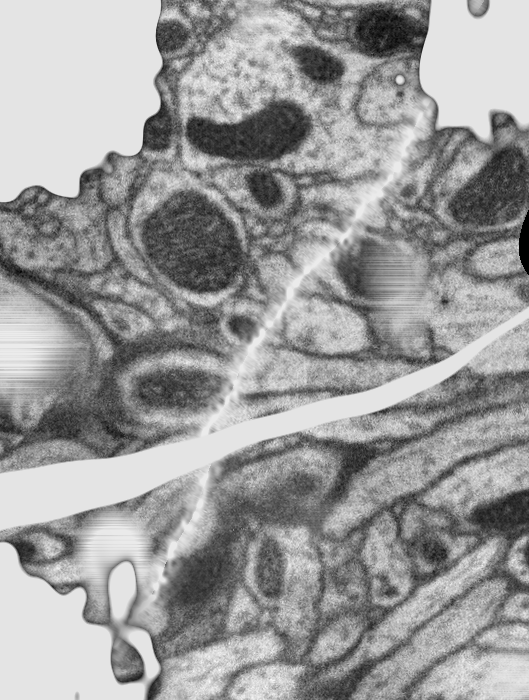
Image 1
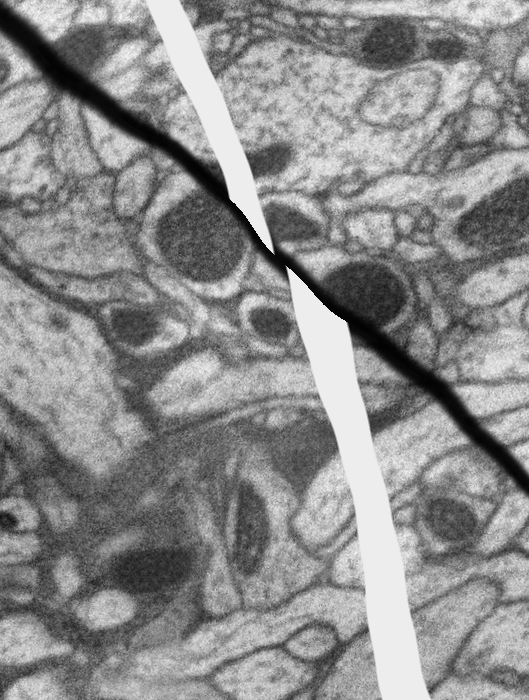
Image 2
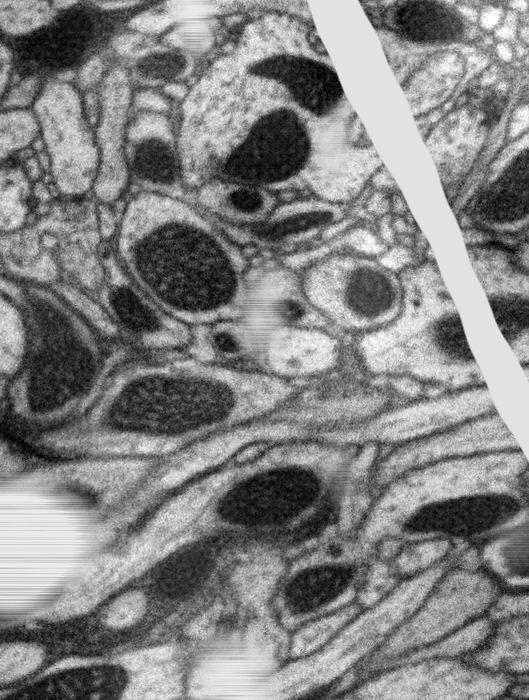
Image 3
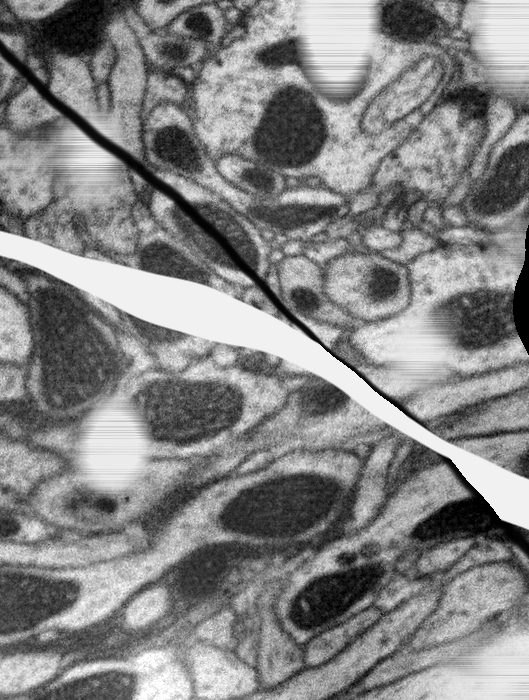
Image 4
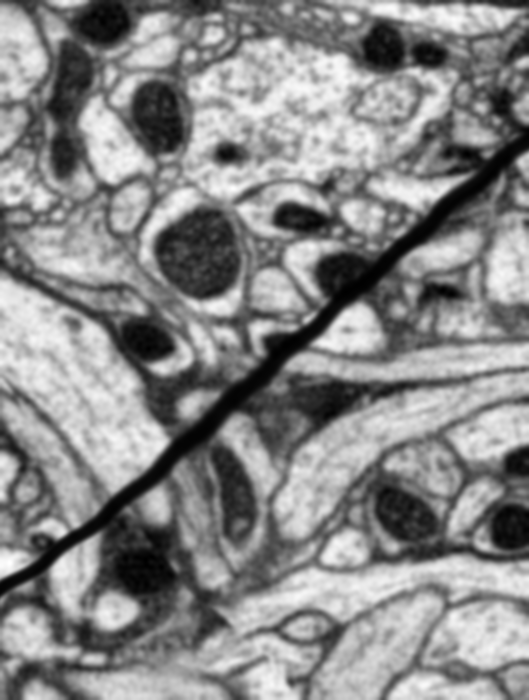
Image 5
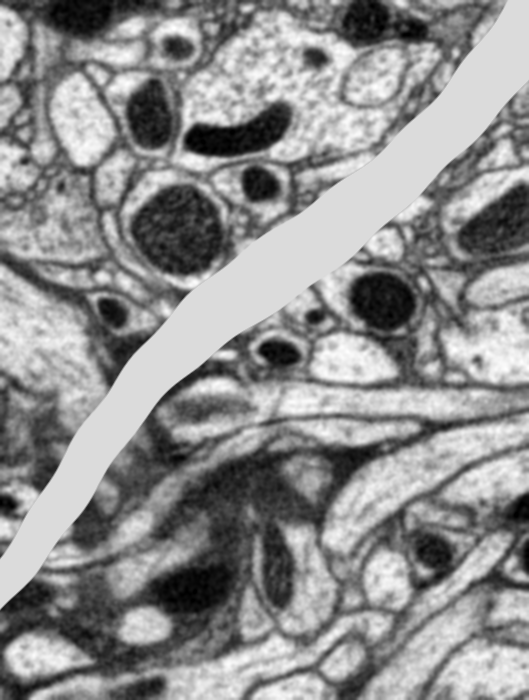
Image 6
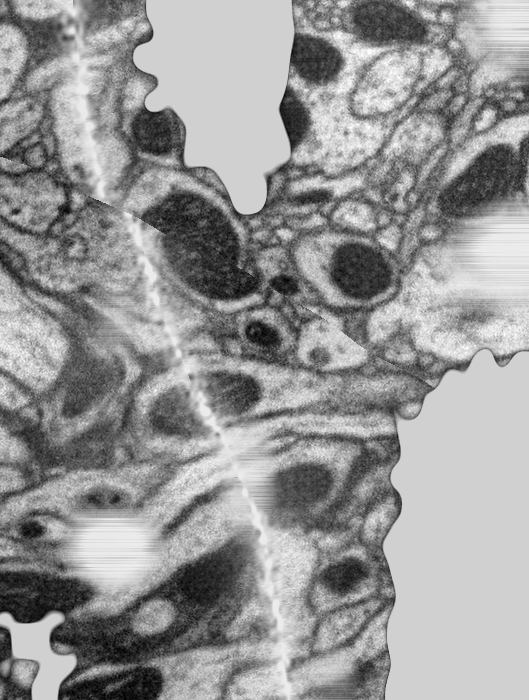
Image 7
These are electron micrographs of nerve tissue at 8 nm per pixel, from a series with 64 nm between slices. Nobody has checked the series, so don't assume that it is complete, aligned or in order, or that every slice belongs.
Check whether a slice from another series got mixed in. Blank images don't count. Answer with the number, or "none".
none

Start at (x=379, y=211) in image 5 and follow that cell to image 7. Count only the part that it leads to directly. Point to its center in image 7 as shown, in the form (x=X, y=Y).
(x=358, y=217)

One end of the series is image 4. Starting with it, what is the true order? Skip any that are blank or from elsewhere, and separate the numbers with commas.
4, 3, 7, 1, 6, 2, 5

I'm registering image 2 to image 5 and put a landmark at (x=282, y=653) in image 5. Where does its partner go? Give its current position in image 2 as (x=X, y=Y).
(x=285, y=670)

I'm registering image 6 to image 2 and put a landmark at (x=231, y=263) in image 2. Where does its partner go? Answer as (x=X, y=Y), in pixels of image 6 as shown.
(x=203, y=254)

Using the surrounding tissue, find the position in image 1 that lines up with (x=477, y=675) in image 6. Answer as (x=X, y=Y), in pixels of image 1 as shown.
(x=480, y=678)

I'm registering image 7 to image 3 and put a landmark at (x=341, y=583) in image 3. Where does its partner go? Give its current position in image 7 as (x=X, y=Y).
(x=370, y=573)

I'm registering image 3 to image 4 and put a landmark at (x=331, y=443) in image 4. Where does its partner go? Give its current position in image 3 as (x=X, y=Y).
(x=321, y=437)

